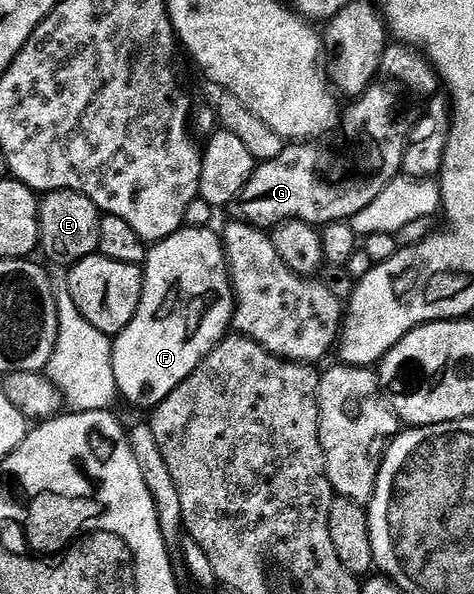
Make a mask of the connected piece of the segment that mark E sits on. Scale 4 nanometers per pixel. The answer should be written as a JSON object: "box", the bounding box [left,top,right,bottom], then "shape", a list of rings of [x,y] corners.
{"box":[38,190,103,268],"shape":[[[52,190],[43,193],[40,198],[38,207],[38,241],[40,243],[40,254],[47,258],[47,263],[55,262],[58,266],[69,268],[77,264],[80,260],[84,260],[88,256],[98,253],[98,245],[100,244],[100,220],[103,213],[96,204],[92,204],[92,200],[88,200],[88,196],[84,196],[80,192],[72,192],[71,190]]]}

